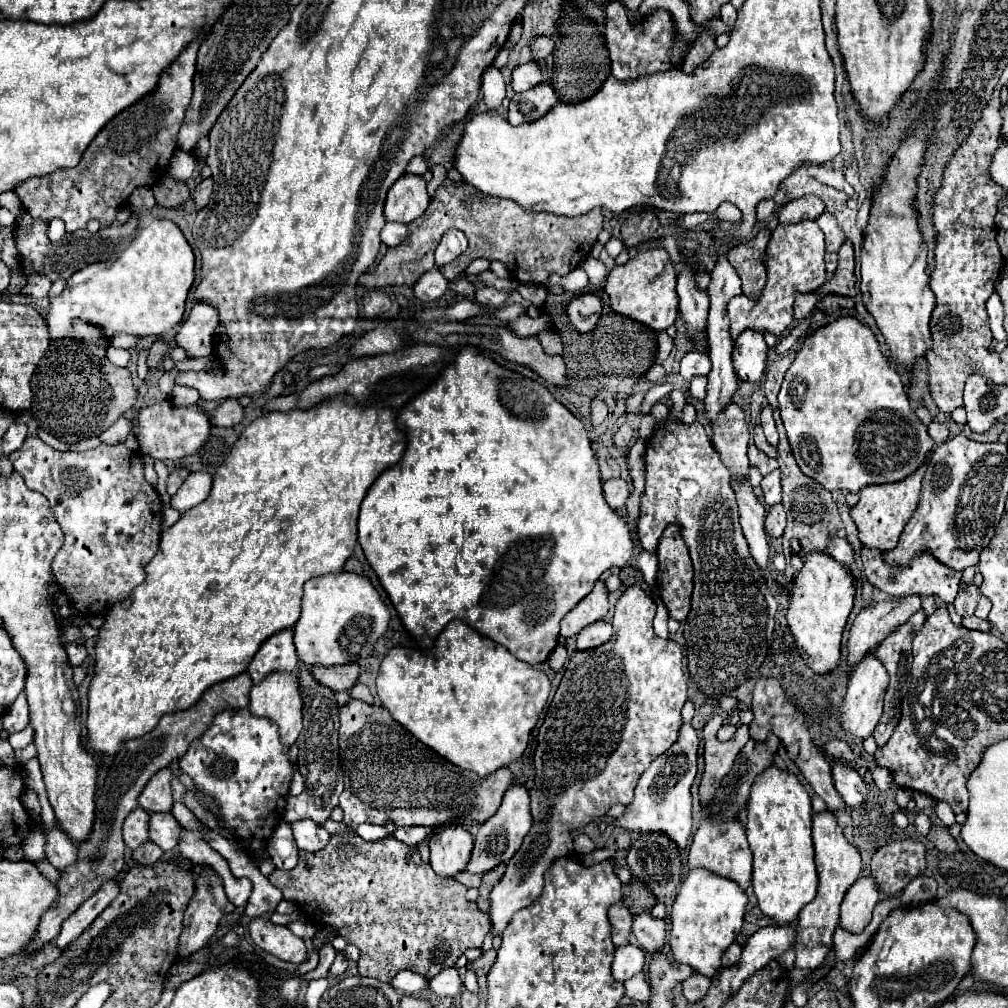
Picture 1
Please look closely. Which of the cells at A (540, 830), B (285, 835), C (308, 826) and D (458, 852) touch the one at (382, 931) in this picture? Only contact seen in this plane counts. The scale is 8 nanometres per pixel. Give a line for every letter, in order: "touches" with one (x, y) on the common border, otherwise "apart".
A: touches (489, 921)
B: touches (292, 867)
C: touches (319, 850)
D: touches (438, 874)

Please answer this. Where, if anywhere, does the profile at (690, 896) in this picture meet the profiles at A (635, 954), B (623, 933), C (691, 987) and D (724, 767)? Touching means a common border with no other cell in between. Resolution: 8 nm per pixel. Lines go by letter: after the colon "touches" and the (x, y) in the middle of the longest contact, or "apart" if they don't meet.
A: apart
B: apart
C: touches (703, 974)
D: apart

